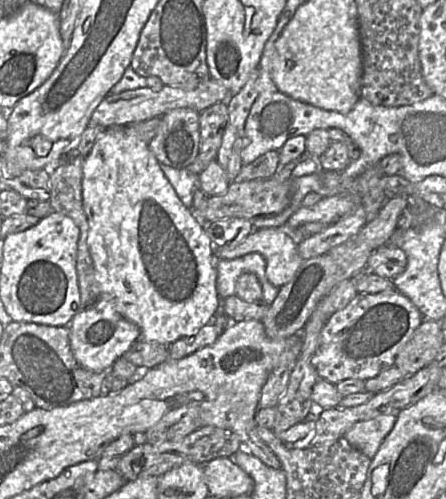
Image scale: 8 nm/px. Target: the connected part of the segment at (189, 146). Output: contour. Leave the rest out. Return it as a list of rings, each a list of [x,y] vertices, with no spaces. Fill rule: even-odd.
[[[190,108],[172,109],[160,117],[161,123],[149,148],[160,164],[185,169],[199,152],[200,113]]]

